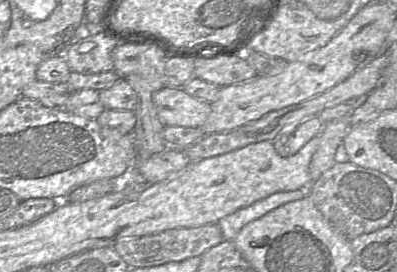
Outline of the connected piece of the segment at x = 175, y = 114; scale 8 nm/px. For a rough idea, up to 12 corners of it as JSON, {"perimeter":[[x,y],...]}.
{"perimeter":[[184,88],[152,98],[165,126],[200,128],[210,103]]}

